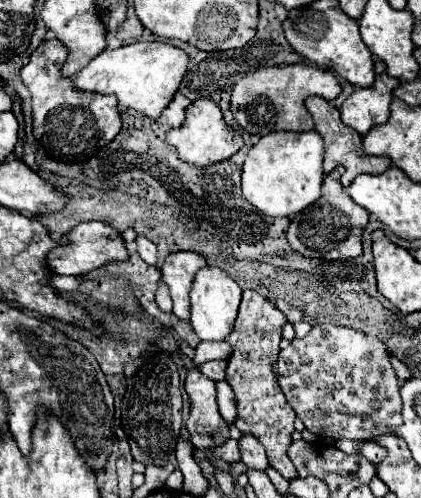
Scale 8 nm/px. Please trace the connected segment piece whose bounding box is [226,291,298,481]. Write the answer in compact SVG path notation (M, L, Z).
M244 291L234 331L230 333L230 339L226 339L234 349L226 367L226 381L230 383L236 395L238 417L234 425L242 433L252 433L264 445L270 467L274 467L284 479L294 481L298 473L294 471L294 463L290 463L288 447L292 443L290 435L294 433L296 415L288 405L284 393L280 391L280 387L276 387L274 373L272 373L272 363L280 353L278 345L282 339L284 323L286 323L286 317L266 297L254 291Z

